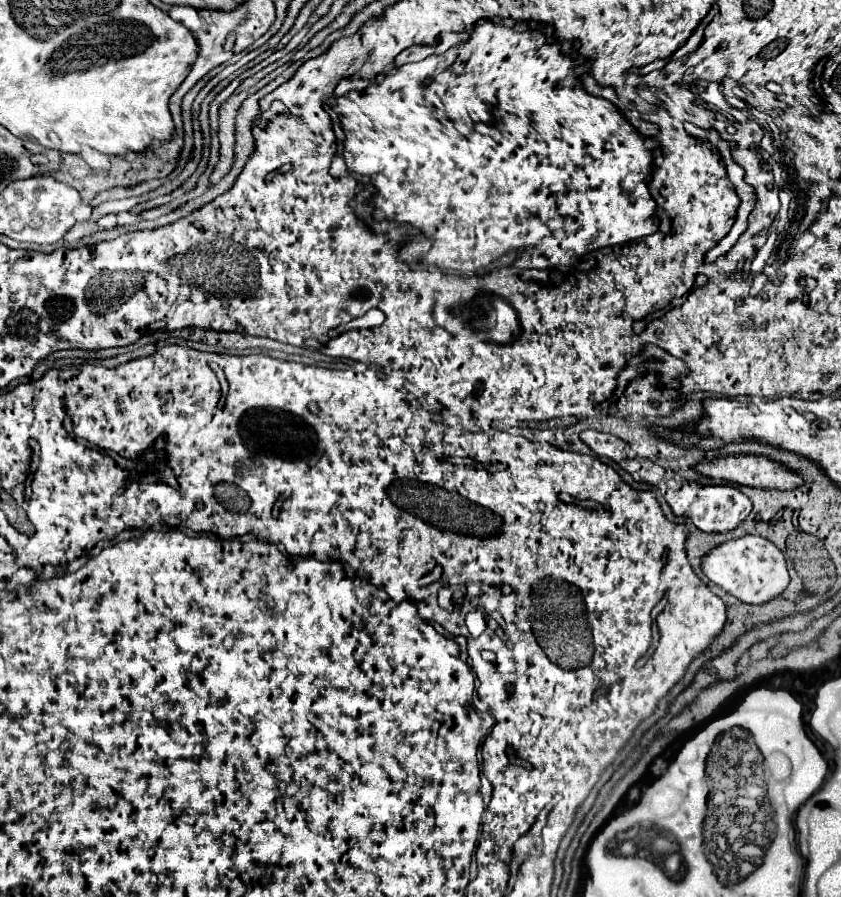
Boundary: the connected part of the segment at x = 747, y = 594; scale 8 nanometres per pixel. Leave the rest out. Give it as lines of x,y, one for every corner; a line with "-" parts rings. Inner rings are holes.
745,535
711,549
703,557
703,573
715,585
743,603
767,603
781,595
789,585
789,573
783,553
777,549
777,545
759,535

